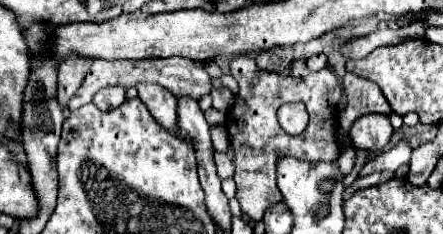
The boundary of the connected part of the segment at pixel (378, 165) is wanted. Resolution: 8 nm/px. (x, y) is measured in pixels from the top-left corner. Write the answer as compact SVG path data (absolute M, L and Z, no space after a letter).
M401 141L399 145L395 145L391 151L385 151L385 153L379 153L377 157L369 159L363 169L359 171L359 177L363 175L369 175L371 171L383 171L383 169L399 169L401 165L409 163L409 157L411 157L411 149Z

